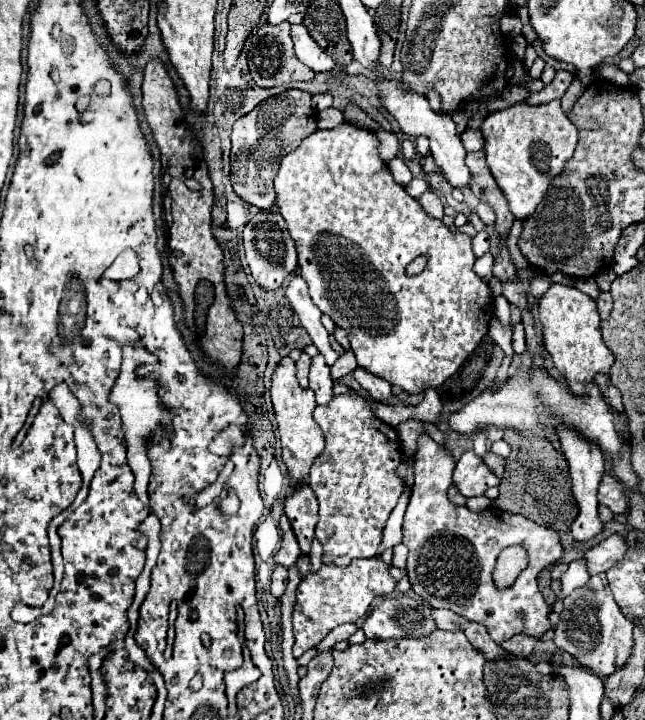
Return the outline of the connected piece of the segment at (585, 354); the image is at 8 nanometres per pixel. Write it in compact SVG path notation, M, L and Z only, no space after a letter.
M553 284L539 300L539 322L543 326L545 350L569 384L589 384L597 374L609 374L615 356L601 340L601 320L593 298L573 286Z

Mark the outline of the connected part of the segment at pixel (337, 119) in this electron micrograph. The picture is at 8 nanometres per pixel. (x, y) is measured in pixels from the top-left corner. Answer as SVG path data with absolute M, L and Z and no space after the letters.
M330 107L319 113L319 119L317 116L317 127L321 130L333 129L343 123L344 115L338 109Z

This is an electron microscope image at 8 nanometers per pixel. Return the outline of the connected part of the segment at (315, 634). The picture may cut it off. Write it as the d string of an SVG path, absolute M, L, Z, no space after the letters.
M361 558L353 560L345 568L321 566L317 574L307 574L297 588L297 602L293 610L293 656L299 658L309 648L315 648L335 626L365 618L371 602L379 596L391 594L397 586L387 570L389 566L381 558Z

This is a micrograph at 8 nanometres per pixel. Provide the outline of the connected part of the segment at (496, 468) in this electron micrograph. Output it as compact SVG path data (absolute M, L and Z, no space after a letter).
M485 452L483 454L483 462L489 466L489 470L497 476L503 476L503 458L493 454L493 452Z

